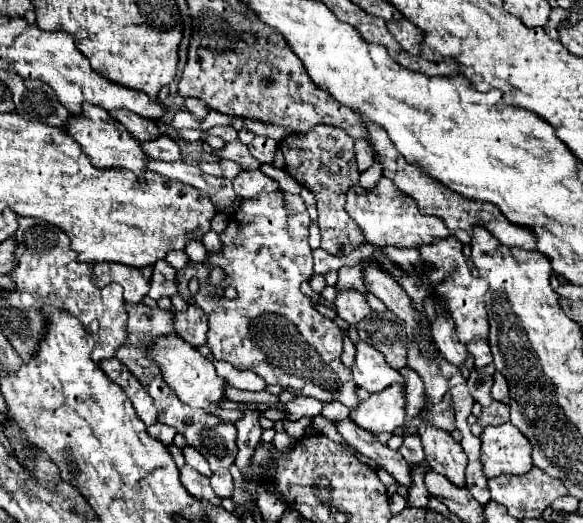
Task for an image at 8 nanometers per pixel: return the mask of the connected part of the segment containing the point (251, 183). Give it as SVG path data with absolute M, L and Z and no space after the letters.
M260 170L240 172L234 178L234 192L238 192L242 200L254 198L260 192L276 192L276 190L278 190L278 184L272 178L268 178L266 174L262 174Z

